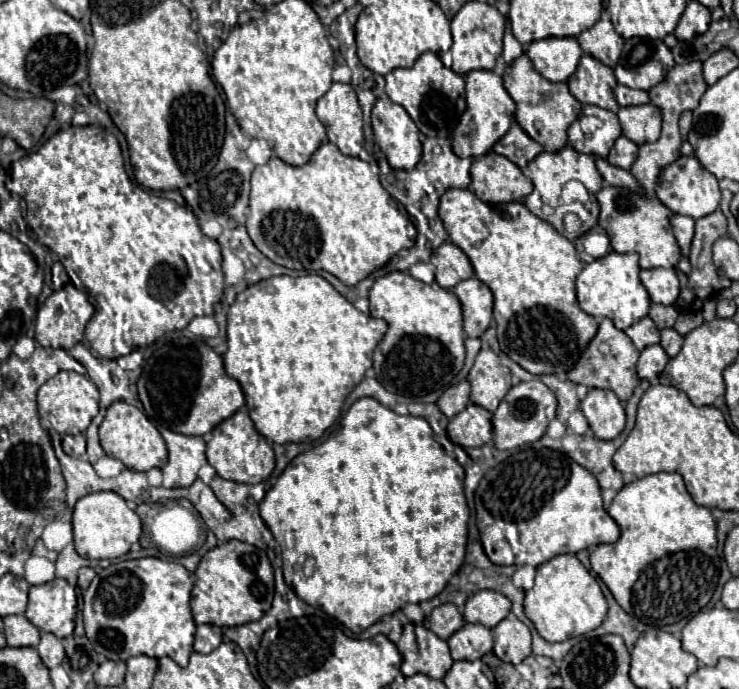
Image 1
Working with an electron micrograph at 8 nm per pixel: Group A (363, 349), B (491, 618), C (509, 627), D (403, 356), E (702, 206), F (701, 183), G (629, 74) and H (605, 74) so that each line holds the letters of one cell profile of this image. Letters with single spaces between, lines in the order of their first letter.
A
B
C
D
E F
G
H

